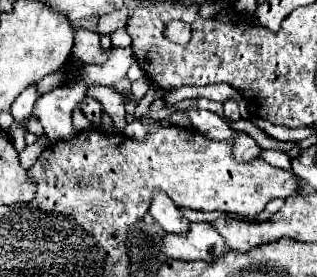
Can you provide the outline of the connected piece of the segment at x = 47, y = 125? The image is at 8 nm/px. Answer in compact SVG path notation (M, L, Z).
M62 83L50 93L44 93L32 111L32 117L36 117L46 137L54 141L66 141L76 135L76 129L72 127L72 109L86 97L86 87L82 83Z

